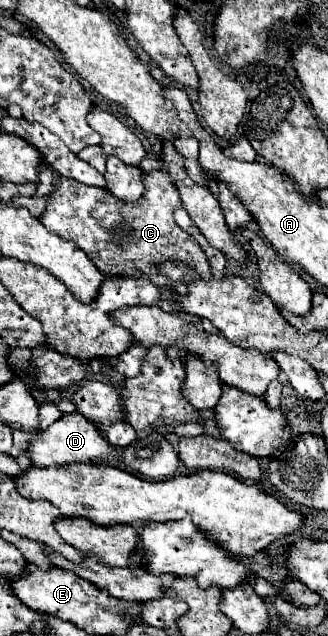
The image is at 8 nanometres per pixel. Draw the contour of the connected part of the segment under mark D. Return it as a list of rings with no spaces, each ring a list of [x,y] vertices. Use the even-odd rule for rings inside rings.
[[[71,413],[63,415],[51,427],[33,437],[27,447],[27,457],[35,467],[49,467],[49,465],[69,465],[69,463],[91,463],[97,459],[109,459],[119,455],[117,449],[105,441],[105,437],[97,431],[97,427],[91,421],[87,421],[79,413]]]

